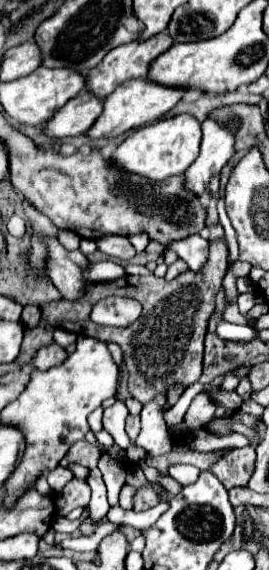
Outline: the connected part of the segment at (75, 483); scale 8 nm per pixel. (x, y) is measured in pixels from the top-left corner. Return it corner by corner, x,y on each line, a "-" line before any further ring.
73,478
55,498
57,502
57,514
59,516
67,516
73,508
81,506
85,508
89,504
89,496
91,496
91,490
89,490
89,484
83,482
83,480
77,480

